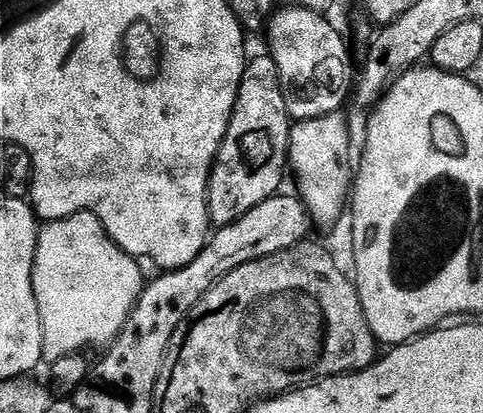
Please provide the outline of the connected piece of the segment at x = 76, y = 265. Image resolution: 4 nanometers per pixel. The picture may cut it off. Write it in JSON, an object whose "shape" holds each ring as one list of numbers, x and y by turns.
{"shape":[[92,213,46,222,38,230,31,259,31,290,39,312,42,356,59,358,78,354,86,345,110,342,145,284,139,265,136,258,111,242]]}

